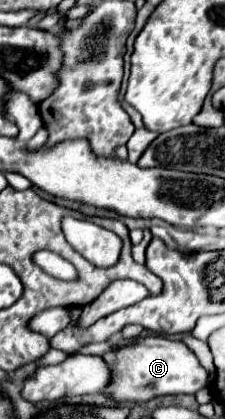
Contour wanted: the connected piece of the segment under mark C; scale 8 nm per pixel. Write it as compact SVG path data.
M145 335L129 345L115 347L103 355L111 367L111 383L107 383L107 397L115 403L143 403L153 397L197 393L207 386L208 373L191 349L181 341L161 335Z

